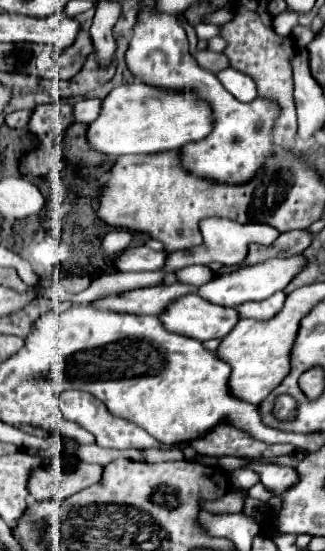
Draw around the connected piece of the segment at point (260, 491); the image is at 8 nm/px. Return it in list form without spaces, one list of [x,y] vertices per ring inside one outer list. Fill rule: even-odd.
[[[260,482],[248,490],[248,495],[254,499],[258,499],[264,503],[267,503],[267,500],[272,497],[273,493],[272,491],[268,491],[268,489],[266,489]]]

